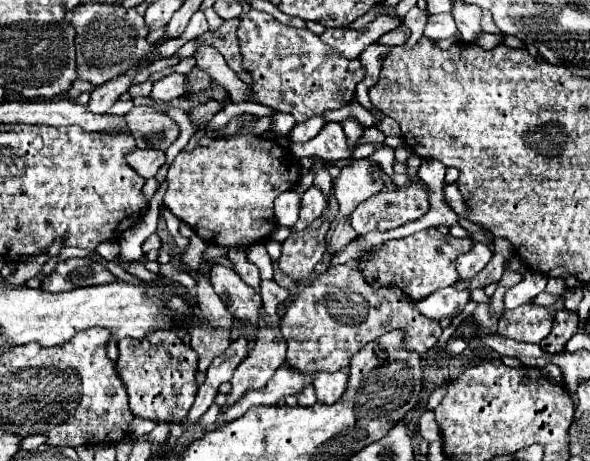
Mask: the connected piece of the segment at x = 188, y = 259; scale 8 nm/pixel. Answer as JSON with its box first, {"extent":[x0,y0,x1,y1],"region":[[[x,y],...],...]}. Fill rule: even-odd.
{"extent":[181,235,207,269],"region":[[[193,235],[187,253],[181,255],[181,265],[187,265],[191,269],[201,269],[201,265],[203,265],[203,251],[205,249],[207,249],[207,243],[201,237]]]}

